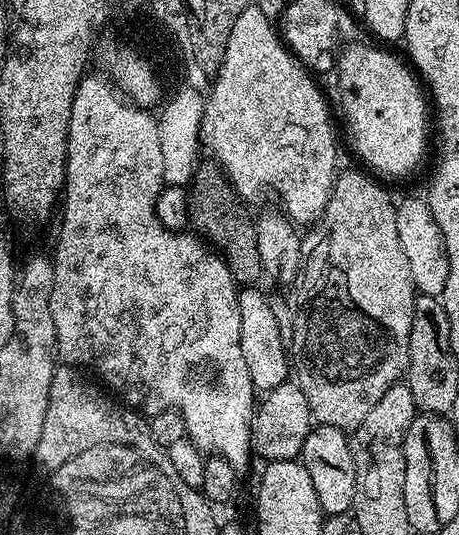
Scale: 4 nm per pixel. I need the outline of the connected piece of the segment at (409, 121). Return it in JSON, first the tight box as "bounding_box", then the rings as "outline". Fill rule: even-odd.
{"bounding_box":[338,43,429,176],"outline":[[[351,43],[341,51],[338,52],[339,99],[343,102],[343,115],[347,118],[347,127],[351,130],[356,153],[372,167],[372,172],[380,171],[375,172],[380,176],[407,175],[410,171],[417,170],[423,154],[427,151],[427,111],[429,115],[428,100],[425,95],[423,100],[423,95],[419,92],[420,80],[402,58],[399,60],[387,51],[366,47],[363,43]]]}

